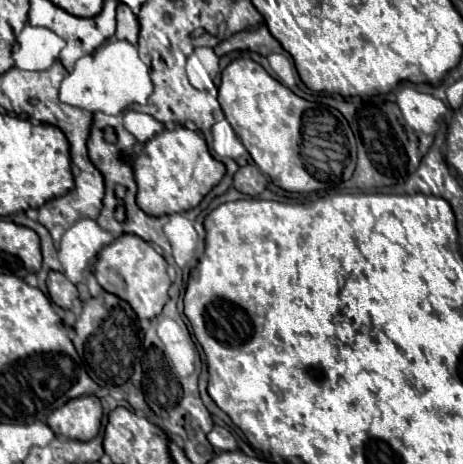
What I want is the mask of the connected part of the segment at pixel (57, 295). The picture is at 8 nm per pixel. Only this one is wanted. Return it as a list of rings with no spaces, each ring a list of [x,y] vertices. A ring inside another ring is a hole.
[[[51,272],[49,274],[49,278],[47,278],[47,290],[49,290],[49,296],[51,296],[53,304],[59,306],[61,310],[73,310],[75,300],[79,298],[77,286],[71,284],[65,278],[65,274],[61,274],[61,272]]]

